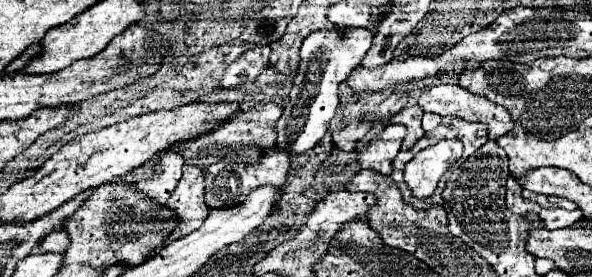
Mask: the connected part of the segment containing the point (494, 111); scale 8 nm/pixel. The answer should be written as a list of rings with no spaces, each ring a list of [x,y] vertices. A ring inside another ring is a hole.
[[[438,84],[422,92],[418,104],[424,112],[440,116],[458,116],[466,122],[482,122],[490,130],[490,140],[504,136],[512,128],[510,114],[506,108],[470,94],[456,84]]]

